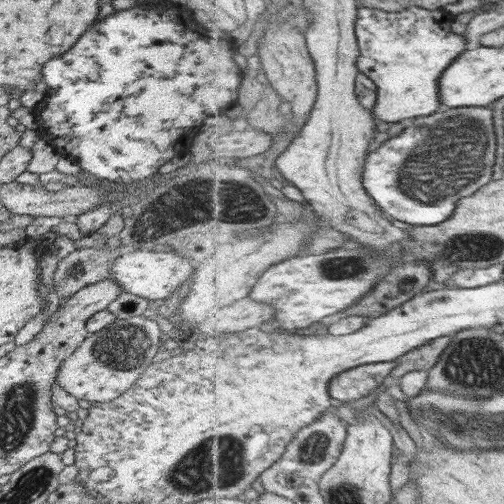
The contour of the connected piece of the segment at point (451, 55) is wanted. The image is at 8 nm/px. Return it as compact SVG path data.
M419 5L404 8L403 12L387 12L386 9L375 9L370 6L361 6L358 9L356 23L359 48L362 56L358 60L360 72L363 71L378 86L378 97L374 106L374 116L377 121L401 122L407 118L417 116L431 116L439 108L444 108L440 101L439 83L442 74L473 45L466 40L464 33L455 34L449 29L449 22L443 20L439 14Z

